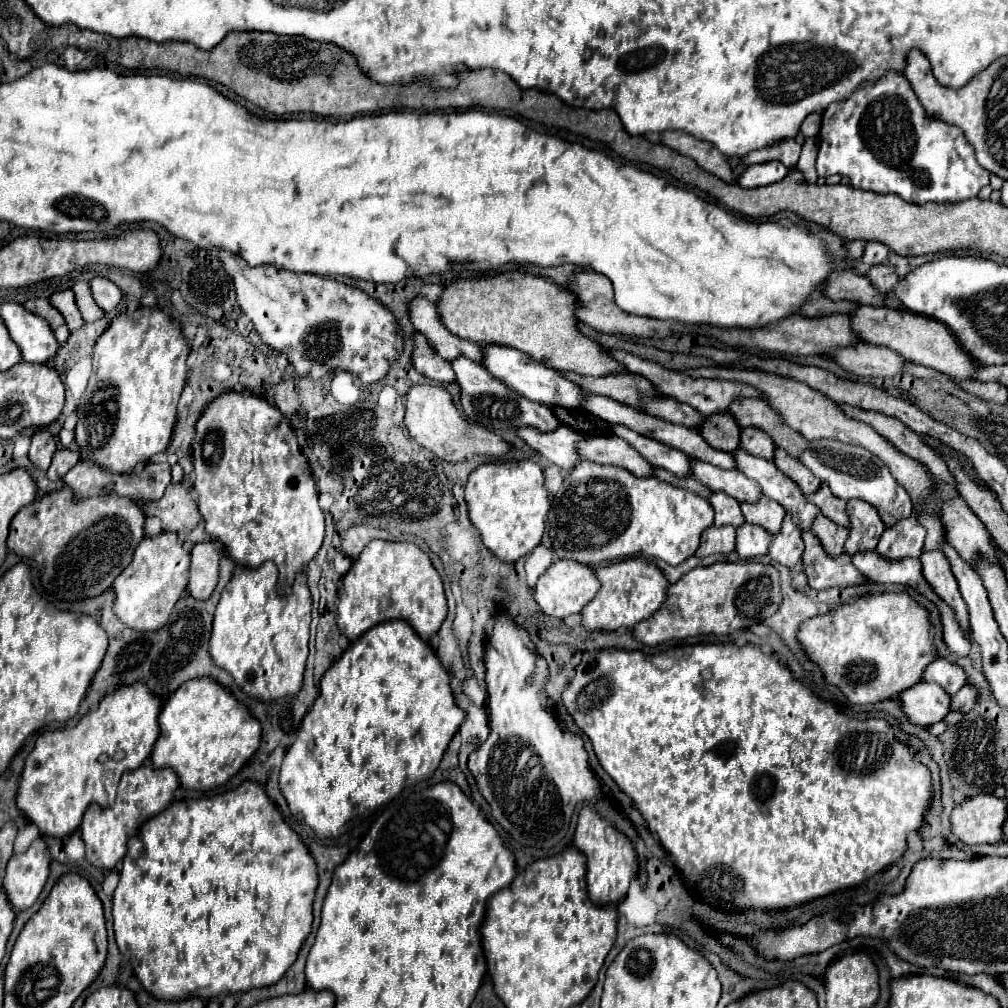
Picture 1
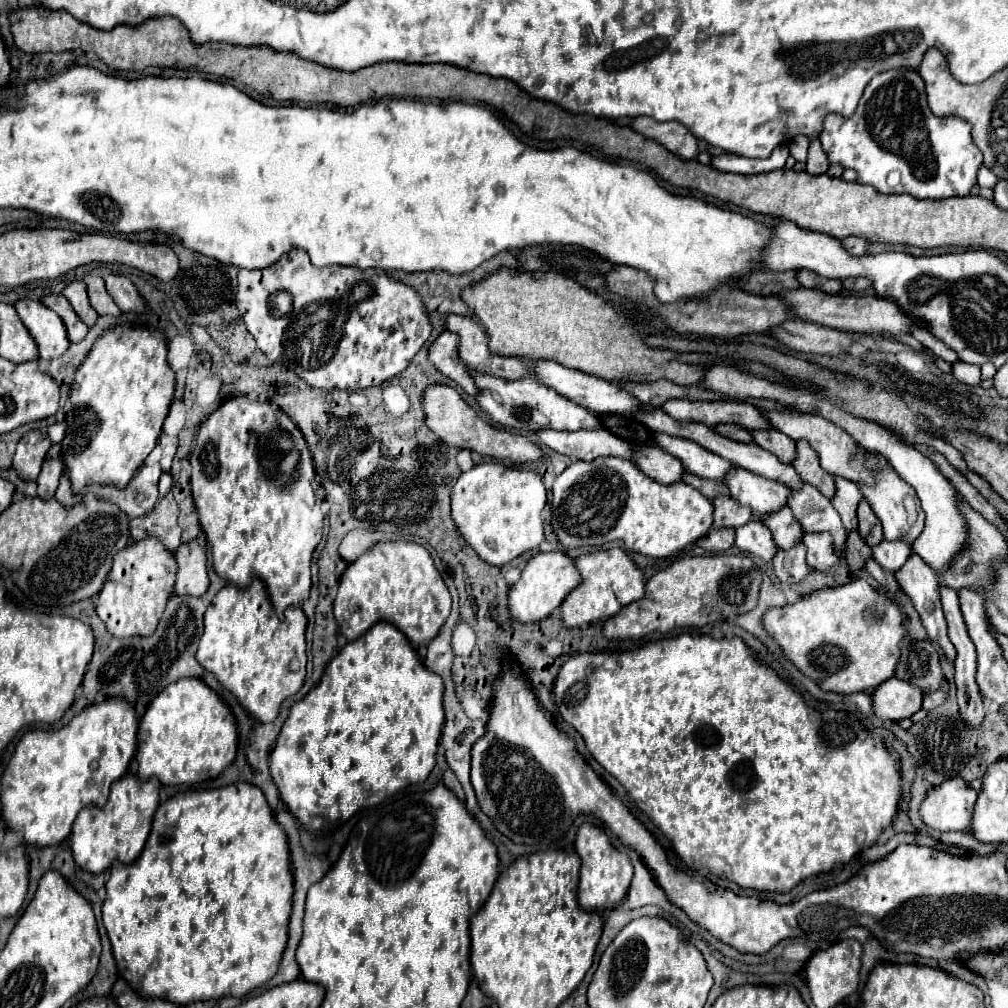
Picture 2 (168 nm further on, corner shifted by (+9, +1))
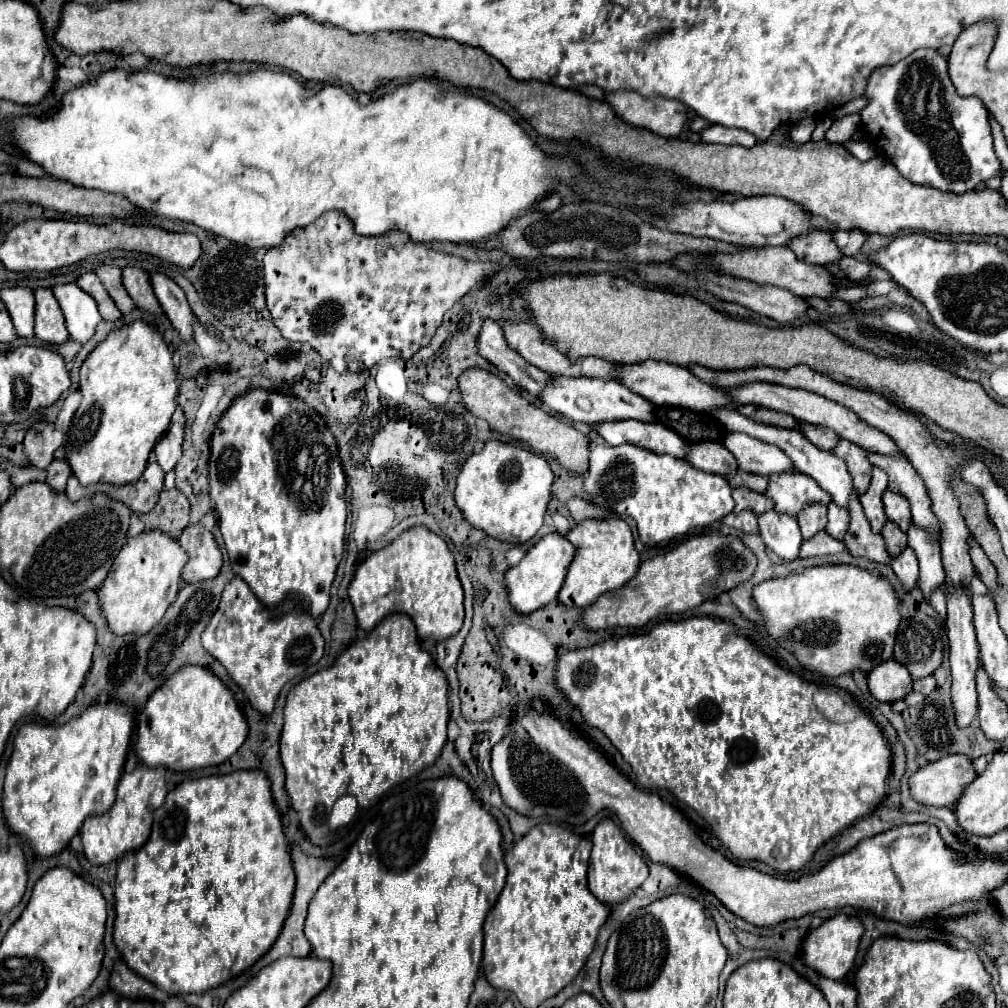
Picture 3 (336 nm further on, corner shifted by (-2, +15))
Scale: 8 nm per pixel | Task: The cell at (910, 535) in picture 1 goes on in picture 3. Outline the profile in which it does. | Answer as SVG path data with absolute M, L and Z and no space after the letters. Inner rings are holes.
M904 547L902 553L892 559L892 569L896 573L896 577L900 579L900 583L904 585L904 589L912 589L918 581L918 561L916 561L916 553L910 547Z

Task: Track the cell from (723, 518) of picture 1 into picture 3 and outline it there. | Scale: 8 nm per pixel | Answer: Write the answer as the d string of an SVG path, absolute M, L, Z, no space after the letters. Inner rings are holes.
M738 487L732 491L732 497L736 501L736 507L734 507L734 513L740 513L744 509L750 509L754 511L756 515L764 513L764 511L770 511L774 507L774 503L762 495L762 493L756 493L756 491L750 491L746 487Z

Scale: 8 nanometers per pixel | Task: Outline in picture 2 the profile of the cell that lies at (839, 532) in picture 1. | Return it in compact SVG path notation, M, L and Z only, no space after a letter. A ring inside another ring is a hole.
M851 531L847 537L847 549L845 549L843 557L851 571L861 571L865 567L867 559L873 557L873 551L857 531Z

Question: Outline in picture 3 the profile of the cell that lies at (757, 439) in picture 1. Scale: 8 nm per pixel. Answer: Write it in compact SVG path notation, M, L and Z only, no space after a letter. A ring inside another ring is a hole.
M800 423L798 431L804 433L804 437L808 437L808 441L812 441L812 445L816 445L818 449L824 449L824 451L830 451L836 445L836 441L840 439L832 429L810 425L810 423Z

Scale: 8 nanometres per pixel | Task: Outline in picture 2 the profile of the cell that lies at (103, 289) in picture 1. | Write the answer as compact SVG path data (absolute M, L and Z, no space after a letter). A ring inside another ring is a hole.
M111 273L105 277L105 283L107 283L109 295L115 299L115 303L123 311L135 311L135 313L147 311L147 303L143 299L143 295L137 291L137 287L131 283L131 279L127 279L125 275Z

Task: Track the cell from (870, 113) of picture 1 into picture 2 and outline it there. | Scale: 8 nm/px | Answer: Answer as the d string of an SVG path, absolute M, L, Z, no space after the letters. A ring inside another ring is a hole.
M889 69L879 73L869 85L851 117L829 113L825 117L825 129L821 133L823 149L829 163L841 163L845 169L855 169L859 183L867 183L885 195L909 193L917 199L949 199L965 197L971 187L977 185L977 169L983 163L981 151L971 139L971 123L959 117L935 117L927 105L925 81L913 69Z

